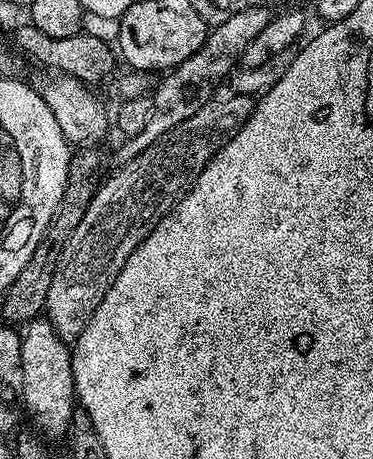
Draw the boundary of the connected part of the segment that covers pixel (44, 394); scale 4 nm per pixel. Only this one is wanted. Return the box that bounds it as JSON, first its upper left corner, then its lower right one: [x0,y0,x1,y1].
[21,318,75,437]

